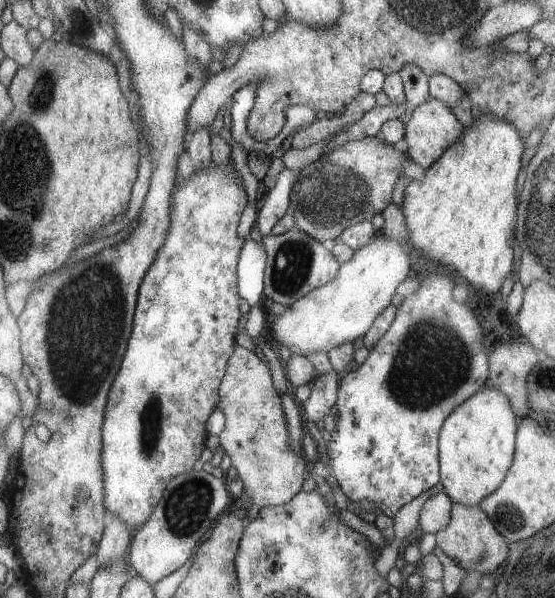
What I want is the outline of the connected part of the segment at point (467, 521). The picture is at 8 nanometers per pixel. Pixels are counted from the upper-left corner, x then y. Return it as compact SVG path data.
M455 502L454 504L454 510L452 513L452 522L449 524L446 528L443 528L439 533L436 534L438 537L438 546L441 547L441 549L451 558L457 566L462 567L466 571L475 571L475 572L481 572L483 575L491 574L493 572L497 572L497 568L503 564L503 562L508 563L508 559L510 558L510 546L511 544L502 536L501 533L499 533L499 530L495 527L495 524L493 521L491 521L491 518L487 515L487 512L482 508L481 505L465 505L462 503Z

